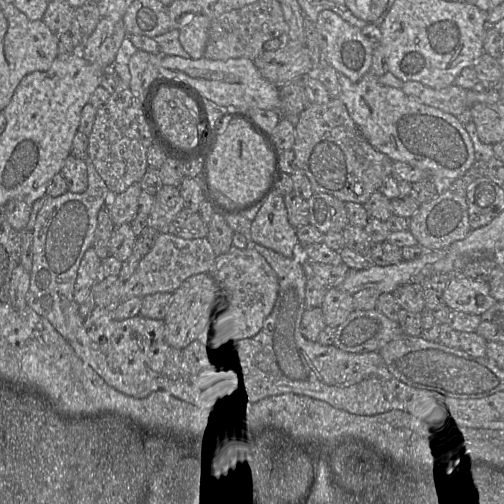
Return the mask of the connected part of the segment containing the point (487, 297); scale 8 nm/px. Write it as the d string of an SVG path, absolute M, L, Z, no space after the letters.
M450 275L443 290L443 300L447 307L466 314L482 315L496 300L490 295L489 282L463 275Z

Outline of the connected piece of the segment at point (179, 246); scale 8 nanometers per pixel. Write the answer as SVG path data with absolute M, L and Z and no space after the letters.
M168 231L159 232L152 249L141 259L131 277L124 282L123 300L161 292L173 293L189 277L212 272L217 255L206 237L184 239Z

